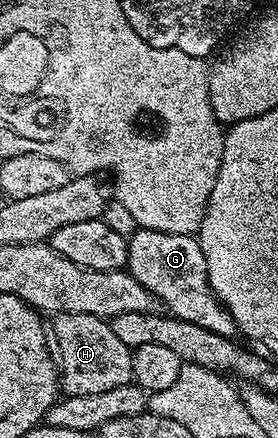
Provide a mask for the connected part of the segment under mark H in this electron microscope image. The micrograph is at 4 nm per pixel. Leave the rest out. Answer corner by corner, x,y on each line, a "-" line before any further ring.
86,313
77,315
57,314
50,331
56,334
58,351
58,370
60,386
65,396
106,393
108,389
118,389
118,385
133,382
133,348
118,339
111,322

